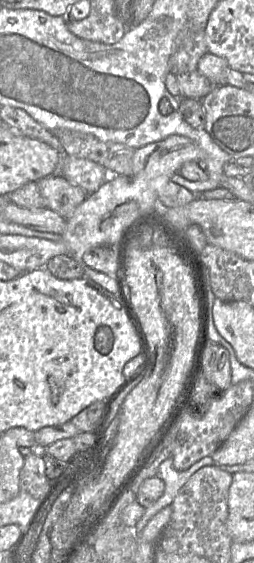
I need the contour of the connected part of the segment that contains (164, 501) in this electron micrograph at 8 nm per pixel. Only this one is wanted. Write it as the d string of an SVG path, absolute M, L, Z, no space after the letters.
M206 456L195 462L186 470L176 470L173 465L172 457L168 457L159 465L157 476L165 483L165 489L162 496L151 506L145 508L143 515L135 525L135 536L144 529L149 520L165 506L171 505L180 488L189 480L189 478L204 466L214 466L215 461Z

